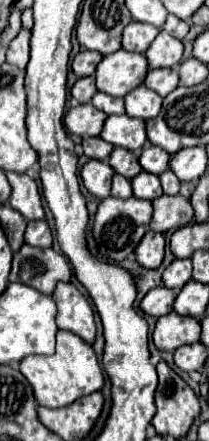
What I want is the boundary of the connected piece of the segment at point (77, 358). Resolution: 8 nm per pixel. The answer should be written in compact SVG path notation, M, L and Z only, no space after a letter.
M58 330L56 352L52 356L28 356L20 362L20 372L30 382L36 402L46 408L68 406L74 400L100 390L104 384L104 376L92 344L88 344L78 334L72 334L68 330Z

